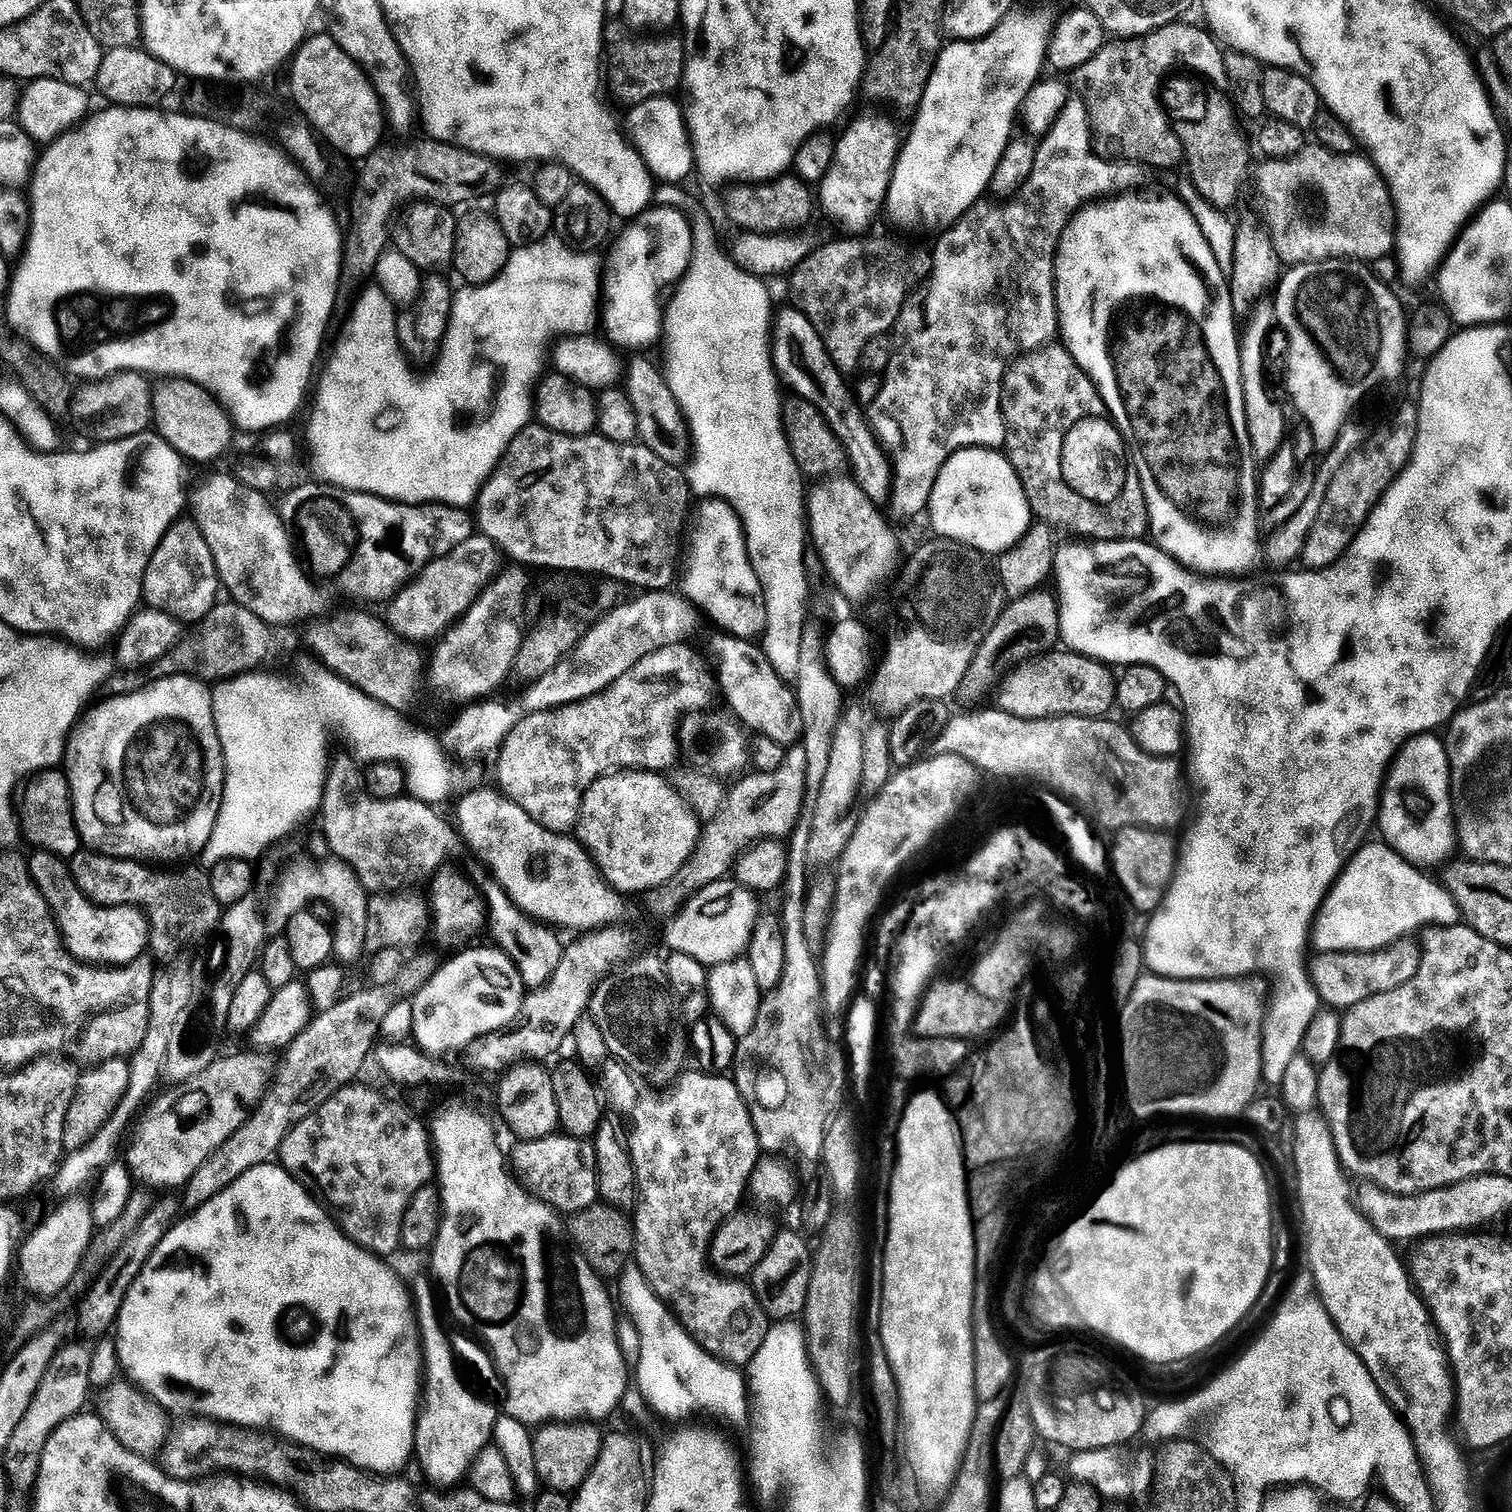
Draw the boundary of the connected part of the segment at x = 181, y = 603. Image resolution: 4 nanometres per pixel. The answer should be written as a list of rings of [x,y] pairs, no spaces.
[[[191,518],[175,521],[168,533],[160,539],[160,545],[146,566],[143,603],[150,606],[151,611],[166,612],[181,622],[204,622],[209,619],[212,608],[218,603],[216,595],[221,595],[221,592],[222,585],[220,575],[216,572],[214,554],[202,530]]]

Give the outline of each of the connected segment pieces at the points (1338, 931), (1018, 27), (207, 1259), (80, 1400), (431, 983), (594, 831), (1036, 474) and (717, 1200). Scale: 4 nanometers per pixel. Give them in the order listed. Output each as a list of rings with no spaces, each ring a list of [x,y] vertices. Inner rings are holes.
[[[1386,842],[1365,843],[1360,851],[1343,865],[1329,893],[1324,898],[1310,933],[1310,944],[1317,953],[1322,952],[1376,952],[1389,944],[1401,941],[1407,932],[1415,928],[1427,929],[1429,926],[1451,926],[1457,923],[1458,909],[1454,898],[1443,883],[1423,876],[1423,871],[1409,864],[1404,857],[1395,852]]]
[[[1040,4],[1037,8],[1021,8],[1020,6],[1008,12],[1002,18],[1000,24],[997,25],[988,36],[971,42],[949,43],[949,48],[946,49],[940,57],[935,57],[932,77],[928,79],[924,97],[914,116],[916,121],[912,124],[912,133],[909,134],[908,140],[906,136],[906,139],[903,141],[896,162],[896,169],[892,171],[892,185],[888,191],[886,201],[886,216],[888,212],[889,218],[892,219],[902,231],[916,232],[919,230],[920,224],[924,228],[940,228],[939,230],[947,230],[951,228],[957,220],[965,219],[965,217],[969,215],[968,211],[979,202],[980,195],[985,195],[985,193],[988,192],[988,183],[992,180],[994,170],[998,166],[1002,154],[1007,150],[1010,141],[1013,139],[1012,123],[1018,120],[1018,113],[1023,109],[1024,100],[1041,79],[1042,75],[1040,75],[1040,71],[1045,71],[1048,58],[1048,44],[1052,41],[1052,34],[1056,31],[1056,25],[1061,15],[1062,9],[1056,4]]]
[[[269,1162],[251,1168],[214,1199],[173,1224],[130,1286],[114,1328],[114,1339],[119,1352],[119,1367],[128,1371],[132,1384],[155,1400],[161,1409],[181,1408],[184,1412],[197,1412],[194,1414],[200,1418],[242,1428],[264,1430],[269,1427],[267,1424],[273,1424],[277,1429],[272,1428],[285,1441],[301,1444],[316,1454],[346,1460],[373,1474],[403,1473],[400,1471],[407,1466],[408,1459],[413,1459],[425,1369],[420,1325],[409,1285],[400,1281],[399,1274],[388,1262],[365,1248],[359,1248],[340,1229],[325,1205],[313,1198],[312,1193],[307,1192],[279,1163]]]
[[[80,1344],[61,1347],[53,1358],[38,1386],[33,1402],[27,1407],[22,1422],[15,1427],[9,1445],[2,1453],[2,1468],[7,1472],[7,1480],[13,1489],[31,1493],[40,1477],[42,1458],[46,1450],[46,1442],[60,1426],[70,1418],[81,1415],[85,1411],[84,1403],[88,1400],[88,1391],[93,1391],[91,1382],[93,1349],[83,1348]]]
[[[496,946],[489,947],[468,948],[453,960],[445,959],[435,975],[411,997],[416,1048],[433,1058],[441,1057],[442,1052],[459,1053],[474,1038],[502,1030],[502,1026],[521,1019],[526,995],[523,978],[507,954]]]
[[[617,770],[588,788],[574,836],[605,883],[621,894],[659,890],[673,880],[700,841],[702,821],[663,775]]]
[[[1040,346],[1028,350],[1025,356],[1018,357],[1009,368],[1007,365],[1002,376],[1009,384],[1003,405],[1007,409],[1009,421],[1006,425],[1009,426],[1010,434],[1009,443],[1005,444],[1003,451],[1024,487],[1033,517],[1053,529],[1065,528],[1076,535],[1073,537],[1087,538],[1092,542],[1135,542],[1143,536],[1147,537],[1150,532],[1148,507],[1139,474],[1130,476],[1126,492],[1114,496],[1112,500],[1087,500],[1086,494],[1076,494],[1070,488],[1070,482],[1066,482],[1064,476],[1070,466],[1062,466],[1066,459],[1064,443],[1069,443],[1080,424],[1104,424],[1110,417],[1100,392],[1088,375],[1076,365],[1076,359],[1067,348],[1050,348]],[[1034,373],[1038,375],[1033,383],[1030,377]]]
[[[704,1070],[695,1071],[689,1071],[680,1078],[679,1082],[675,1085],[677,1089],[675,1099],[670,1100],[670,1106],[668,1106],[670,1116],[678,1118],[678,1126],[668,1126],[670,1136],[668,1138],[662,1136],[662,1194],[650,1194],[650,1208],[652,1208],[650,1210],[650,1254],[648,1254],[648,1272],[644,1276],[654,1294],[662,1303],[671,1309],[676,1319],[678,1320],[684,1316],[679,1322],[682,1327],[688,1324],[685,1328],[686,1332],[689,1328],[692,1328],[689,1332],[690,1336],[696,1332],[693,1339],[700,1345],[701,1350],[716,1357],[723,1364],[731,1365],[735,1369],[744,1370],[747,1369],[754,1356],[758,1354],[759,1347],[766,1341],[770,1321],[767,1314],[762,1310],[762,1306],[758,1302],[758,1298],[751,1287],[743,1279],[729,1278],[718,1272],[710,1263],[710,1253],[712,1250],[712,1239],[716,1237],[717,1230],[723,1226],[724,1221],[728,1217],[733,1216],[741,1205],[743,1205],[740,1203],[744,1200],[744,1192],[746,1196],[746,1193],[749,1191],[752,1183],[752,1175],[756,1169],[756,1163],[762,1158],[762,1149],[759,1144],[759,1139],[756,1137],[752,1114],[748,1111],[748,1101],[745,1100],[744,1095],[738,1090],[735,1079],[729,1078],[724,1074],[709,1074]]]

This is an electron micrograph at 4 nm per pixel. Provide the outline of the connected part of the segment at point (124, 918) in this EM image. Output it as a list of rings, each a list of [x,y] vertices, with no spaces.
[[[39,850],[31,853],[30,874],[52,911],[68,952],[93,966],[123,966],[145,955],[150,948],[150,921],[136,906],[104,908],[84,895],[74,882],[71,867],[61,857]]]

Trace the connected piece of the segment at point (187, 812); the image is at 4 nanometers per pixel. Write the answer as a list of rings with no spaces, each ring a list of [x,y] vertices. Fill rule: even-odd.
[[[172,676],[150,683],[149,688],[141,687],[128,695],[112,696],[105,704],[100,704],[92,713],[89,711],[72,729],[66,745],[66,755],[62,761],[66,769],[67,788],[71,797],[72,819],[81,845],[89,852],[99,852],[101,856],[114,856],[117,860],[135,862],[156,862],[152,860],[184,860],[204,851],[206,842],[216,825],[220,813],[220,803],[224,797],[224,751],[218,738],[216,719],[212,709],[213,689],[205,681],[193,676]]]

